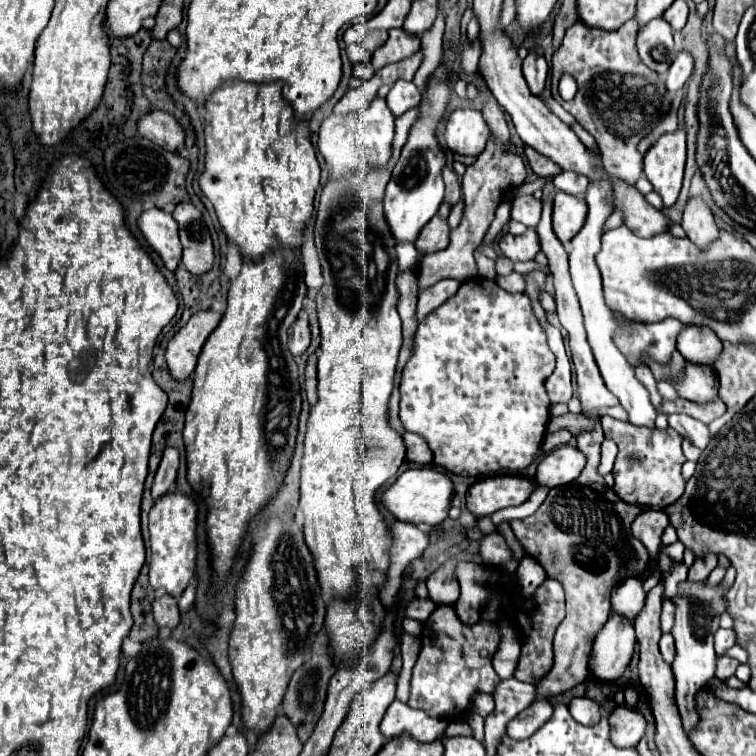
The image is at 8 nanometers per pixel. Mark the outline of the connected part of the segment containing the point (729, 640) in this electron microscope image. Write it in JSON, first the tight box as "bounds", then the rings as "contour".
{"bounds":[714,629,736,655],"contour":[[[718,629],[716,631],[716,637],[714,637],[714,647],[716,647],[716,653],[722,655],[726,649],[730,649],[732,645],[736,643],[736,635],[732,629]]]}

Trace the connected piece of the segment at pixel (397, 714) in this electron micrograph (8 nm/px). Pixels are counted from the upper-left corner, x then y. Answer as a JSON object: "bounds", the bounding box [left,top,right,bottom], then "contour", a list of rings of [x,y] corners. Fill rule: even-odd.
{"bounds":[380,699,448,741],"contour":[[[396,699],[388,707],[388,711],[380,723],[380,729],[382,729],[382,735],[386,741],[388,741],[388,737],[394,737],[400,733],[412,733],[420,741],[434,741],[438,737],[444,737],[446,725],[448,723],[444,719],[428,717],[424,711],[414,711],[406,703]]]}

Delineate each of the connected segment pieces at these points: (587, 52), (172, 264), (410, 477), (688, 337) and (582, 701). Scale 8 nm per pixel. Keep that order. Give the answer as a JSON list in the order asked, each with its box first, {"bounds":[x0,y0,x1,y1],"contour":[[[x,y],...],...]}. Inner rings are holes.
[{"bounds":[550,21,670,185],"contour":[[[576,21],[574,27],[566,30],[564,41],[560,45],[560,49],[554,53],[552,63],[550,63],[550,87],[552,87],[552,95],[554,99],[570,113],[574,115],[574,119],[588,131],[592,133],[592,137],[598,143],[600,155],[604,159],[604,169],[622,179],[628,185],[636,185],[636,181],[642,175],[642,153],[638,151],[638,143],[644,135],[648,135],[662,117],[666,117],[668,109],[670,109],[670,101],[668,101],[668,93],[664,83],[660,81],[656,71],[650,71],[638,57],[636,53],[636,21],[628,21],[624,23],[618,31],[602,31],[602,29],[588,29],[582,21]],[[564,73],[570,73],[576,83],[578,83],[578,93],[572,101],[562,101],[562,97],[558,95],[558,81]]]},{"bounds":[138,207,182,271],"contour":[[[156,207],[146,209],[138,217],[138,229],[144,235],[146,243],[160,255],[166,269],[174,271],[182,257],[180,239],[178,239],[178,223],[174,221],[174,217]]]},{"bounds":[382,467,456,525],"contour":[[[418,467],[418,469],[408,469],[404,471],[398,481],[382,495],[382,501],[386,505],[386,509],[396,515],[400,521],[406,523],[426,523],[426,525],[438,525],[448,517],[450,505],[452,505],[452,497],[454,497],[456,489],[452,479],[434,469],[434,467]]]},{"bounds":[678,325,722,365],"contour":[[[686,325],[678,333],[678,351],[690,363],[712,365],[722,351],[722,341],[708,327]]]},{"bounds":[568,697,602,725],"contour":[[[574,697],[568,707],[572,717],[582,725],[596,725],[596,721],[600,721],[602,717],[600,705],[588,697]]]}]

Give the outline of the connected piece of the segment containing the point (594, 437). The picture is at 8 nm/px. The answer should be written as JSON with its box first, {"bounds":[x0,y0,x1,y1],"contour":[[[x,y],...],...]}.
{"bounds":[510,415,650,701],"contour":[[[592,415],[590,423],[590,429],[576,435],[578,449],[588,459],[580,477],[550,489],[546,501],[534,515],[510,521],[510,527],[526,553],[544,567],[548,577],[560,581],[566,591],[566,619],[554,635],[554,667],[534,683],[536,701],[562,695],[588,677],[590,645],[610,617],[608,597],[614,585],[626,577],[642,575],[650,561],[644,545],[630,533],[630,523],[646,507],[622,501],[596,473],[604,431],[598,415]]]}

